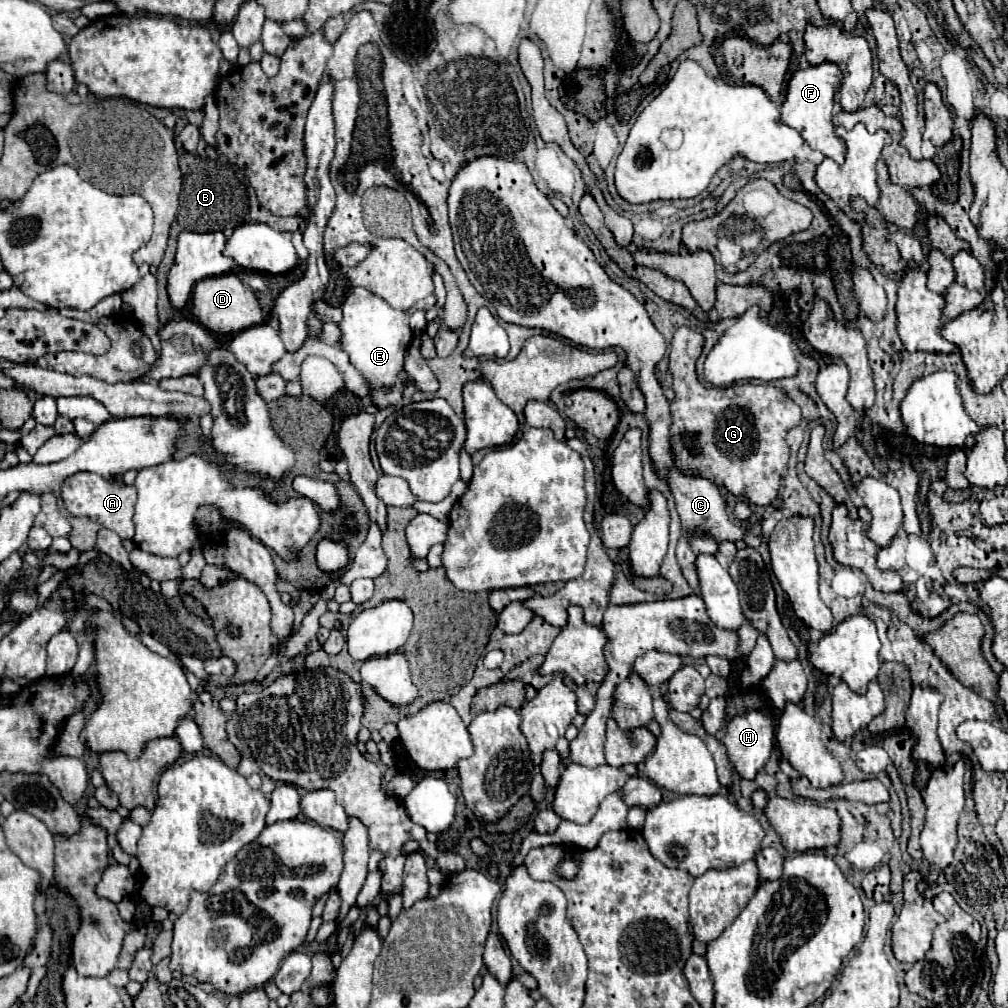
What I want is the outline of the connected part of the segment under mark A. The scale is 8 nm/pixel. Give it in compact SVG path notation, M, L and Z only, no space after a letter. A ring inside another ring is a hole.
M75 473L67 477L61 485L61 499L65 509L75 517L89 517L97 523L101 523L105 529L115 531L123 539L133 539L135 525L133 525L133 511L137 501L137 489L133 485L125 485L119 475L113 475L109 479L97 475L97 473Z

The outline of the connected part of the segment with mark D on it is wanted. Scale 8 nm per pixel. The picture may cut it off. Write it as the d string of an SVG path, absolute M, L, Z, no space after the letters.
M234 272L199 281L193 287L191 303L193 303L193 315L199 319L199 323L203 327L207 327L213 333L223 333L223 335L225 333L239 333L247 327L263 323L263 311L259 307L255 293L249 287L245 287Z

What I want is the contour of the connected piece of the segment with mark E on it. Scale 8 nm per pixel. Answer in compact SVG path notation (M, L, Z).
M356 287L343 301L343 319L339 321L341 329L341 347L349 355L349 361L357 367L357 371L369 381L369 389L372 389L371 399L379 409L395 406L402 401L403 385L399 371L403 369L403 357L409 349L409 343L413 339L413 331L409 327L409 315L415 309L429 309L435 305L435 295L419 301L409 311L397 311L389 307L381 297L373 295L371 291Z

